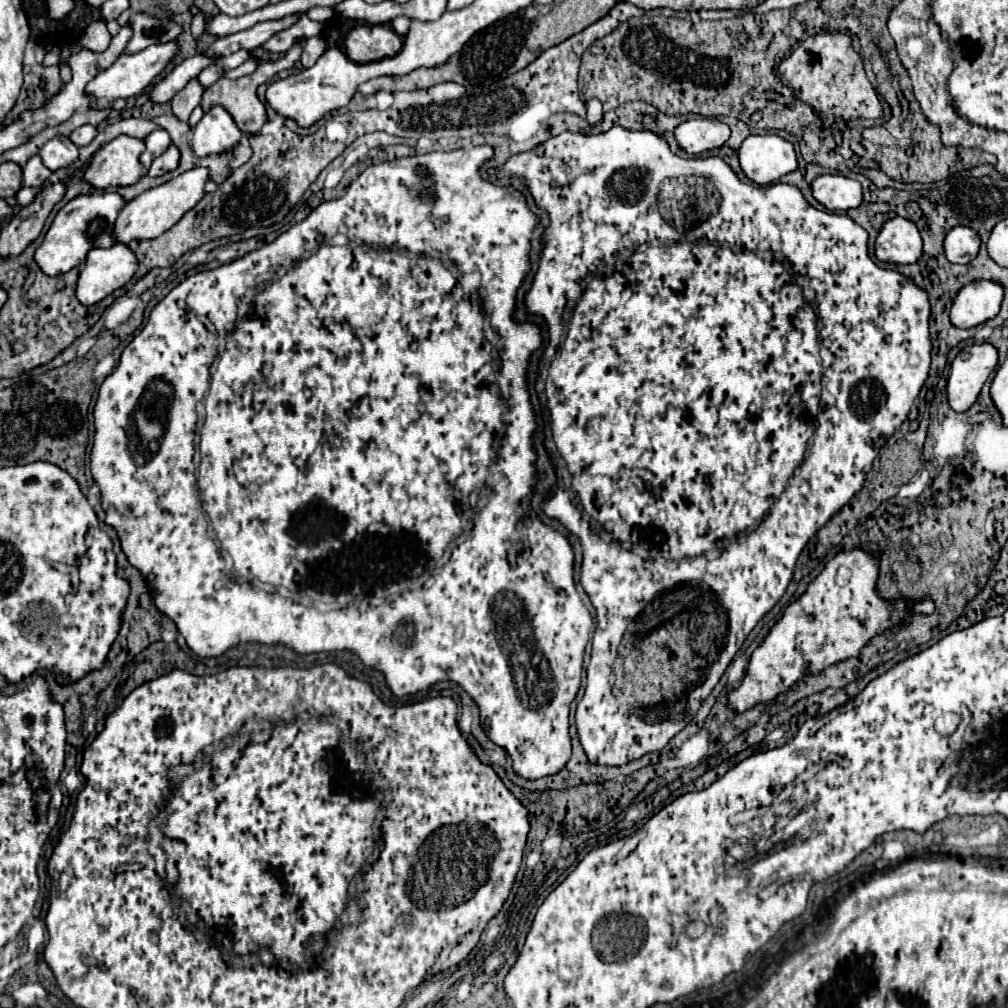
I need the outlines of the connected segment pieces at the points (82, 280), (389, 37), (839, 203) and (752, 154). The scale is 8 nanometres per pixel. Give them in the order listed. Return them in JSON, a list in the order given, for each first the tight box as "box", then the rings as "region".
[{"box":[76,243,138,305],"region":[[[116,243],[114,247],[108,247],[108,249],[92,249],[86,257],[86,263],[80,265],[80,277],[78,277],[78,287],[76,287],[78,301],[82,305],[94,305],[102,301],[112,291],[126,285],[136,273],[136,269],[138,269],[136,255],[124,243]]]},{"box":[344,25,402,63],"region":[[[364,25],[352,29],[344,45],[352,61],[370,63],[394,57],[402,49],[402,39],[390,25]]]},{"box":[812,175,862,211],"region":[[[820,175],[812,181],[812,195],[830,211],[846,211],[862,203],[862,187],[842,175]]]},{"box":[740,135,798,185],"region":[[[748,135],[740,145],[740,167],[744,175],[758,183],[768,185],[798,167],[796,153],[790,141],[778,135]]]}]

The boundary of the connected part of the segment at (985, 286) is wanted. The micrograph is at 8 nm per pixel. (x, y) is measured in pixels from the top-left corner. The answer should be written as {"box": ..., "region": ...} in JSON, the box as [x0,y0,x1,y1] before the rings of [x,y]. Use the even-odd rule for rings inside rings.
{"box":[950,281,1004,329],"region":[[[972,281],[964,285],[952,303],[950,321],[954,327],[968,329],[992,319],[1000,311],[1004,289],[994,281]]]}

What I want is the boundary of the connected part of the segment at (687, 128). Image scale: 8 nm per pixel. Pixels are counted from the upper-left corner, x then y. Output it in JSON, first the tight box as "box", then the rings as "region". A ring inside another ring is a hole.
{"box":[674,117,730,155],"region":[[[716,117],[688,119],[676,127],[674,137],[686,153],[698,155],[702,151],[722,147],[730,137],[730,129],[726,123],[718,121]]]}

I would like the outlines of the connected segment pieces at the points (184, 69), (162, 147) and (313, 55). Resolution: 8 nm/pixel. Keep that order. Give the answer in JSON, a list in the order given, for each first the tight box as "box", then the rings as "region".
[{"box":[150,53,218,103],"region":[[[198,53],[190,59],[184,59],[182,63],[178,63],[160,83],[154,85],[150,99],[156,103],[166,103],[170,101],[190,79],[198,77],[198,73],[206,67],[210,67],[212,63],[216,63],[218,59],[208,59],[208,55]]]},{"box":[140,129,172,171],"region":[[[164,129],[152,131],[152,135],[148,135],[148,139],[144,139],[144,141],[146,141],[146,151],[142,153],[140,161],[142,161],[144,169],[148,171],[148,167],[152,165],[152,159],[156,159],[158,155],[162,155],[170,147],[172,141],[170,141],[170,135]]]},{"box":[300,37,326,67],"region":[[[310,37],[304,45],[304,51],[302,51],[302,57],[300,57],[300,63],[304,67],[312,67],[320,55],[326,51],[326,41],[322,37]]]}]

